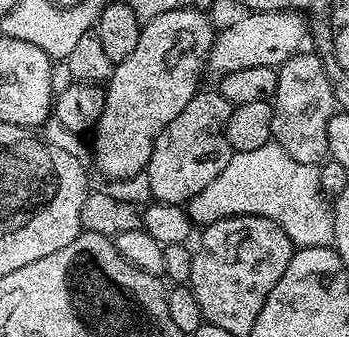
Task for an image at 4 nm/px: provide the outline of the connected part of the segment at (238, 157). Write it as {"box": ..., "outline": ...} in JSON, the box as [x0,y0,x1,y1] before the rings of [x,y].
{"box":[187,140,333,247],"outline":[[[270,140],[263,148],[255,148],[255,152],[234,153],[227,168],[188,202],[187,209],[201,228],[224,218],[254,214],[275,220],[294,247],[333,246],[333,207],[325,199],[318,167],[291,160],[281,146]]]}

